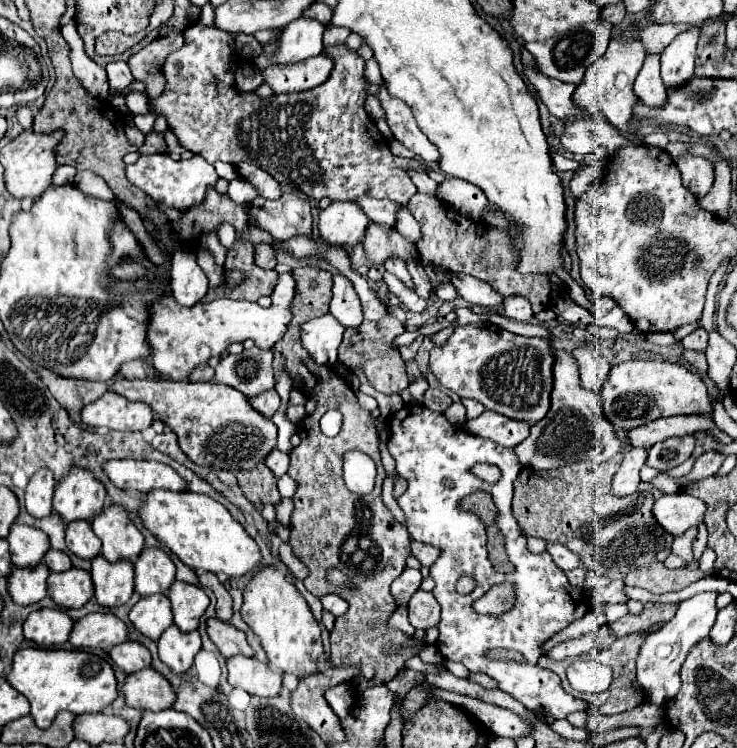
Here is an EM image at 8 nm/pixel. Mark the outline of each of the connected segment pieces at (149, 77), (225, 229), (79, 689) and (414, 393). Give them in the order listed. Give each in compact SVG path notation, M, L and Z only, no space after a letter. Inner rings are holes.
M172 31L166 37L154 39L150 45L146 45L144 49L140 49L138 53L134 53L128 59L128 65L130 65L134 79L138 79L146 85L148 97L158 97L164 91L166 81L164 81L164 75L160 71L160 65L164 63L168 53L182 47L182 39L184 39L182 33Z
M222 223L220 227L218 227L218 231L216 231L216 235L218 235L218 239L220 239L220 243L224 245L224 247L232 247L236 241L240 241L240 237L238 237L238 231L232 227L232 225L228 225L228 223Z
M26 647L16 651L12 671L6 681L22 693L30 703L30 715L40 729L52 725L56 713L70 711L74 715L100 713L116 697L116 677L108 661L86 651L62 651L62 649L34 649Z
M420 377L418 381L410 383L410 387L402 393L402 399L406 405L422 405L422 397L424 397L424 391L428 389L428 381L424 377Z

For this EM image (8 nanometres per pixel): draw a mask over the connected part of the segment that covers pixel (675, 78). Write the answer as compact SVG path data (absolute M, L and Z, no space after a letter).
M692 27L680 33L660 55L662 63L662 81L666 89L680 89L694 75L694 59L696 59L696 43L700 37L700 29Z

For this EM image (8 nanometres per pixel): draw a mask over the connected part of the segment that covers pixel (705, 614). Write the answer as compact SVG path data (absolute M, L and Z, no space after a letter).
M698 593L692 599L679 604L674 617L656 633L646 637L636 659L636 677L638 683L650 697L650 703L664 705L680 691L680 667L686 661L686 655L698 641L702 641L716 621L716 593Z

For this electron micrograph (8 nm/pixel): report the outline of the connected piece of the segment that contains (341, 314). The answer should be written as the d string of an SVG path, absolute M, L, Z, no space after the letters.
M334 275L332 291L334 297L330 303L330 313L338 319L344 329L358 329L358 325L362 323L362 305L352 283L344 275Z

